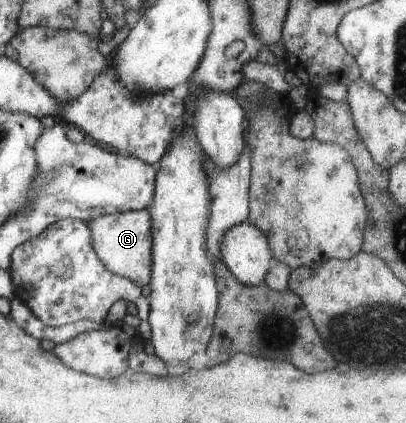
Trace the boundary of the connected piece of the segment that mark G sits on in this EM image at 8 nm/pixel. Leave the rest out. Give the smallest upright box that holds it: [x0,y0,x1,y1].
[88,209,153,287]

